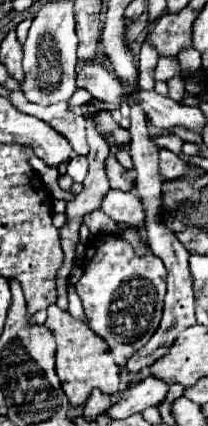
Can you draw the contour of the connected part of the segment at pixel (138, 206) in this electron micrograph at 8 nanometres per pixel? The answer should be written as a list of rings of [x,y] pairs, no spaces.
[[[110,189],[104,199],[102,199],[102,207],[100,207],[110,219],[114,219],[116,223],[128,223],[132,227],[140,229],[142,241],[146,241],[144,235],[144,209],[138,197],[134,197],[130,191],[118,191],[118,189]]]

